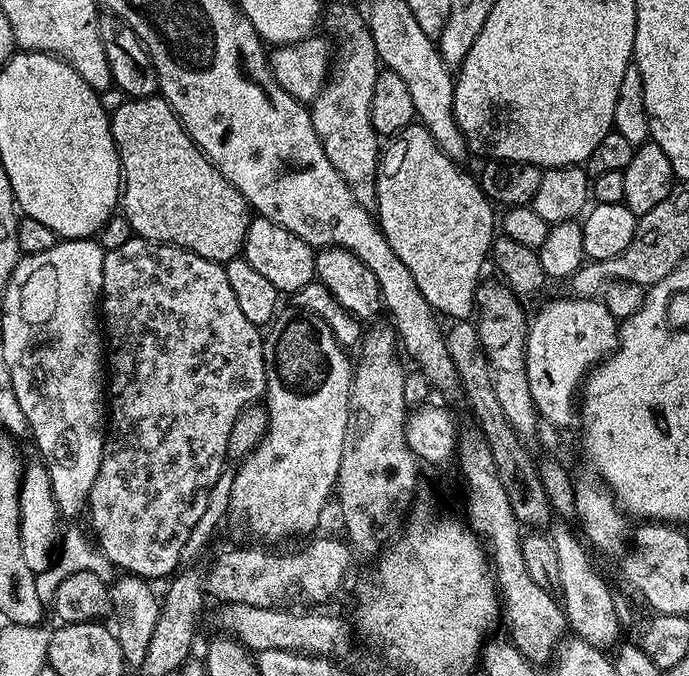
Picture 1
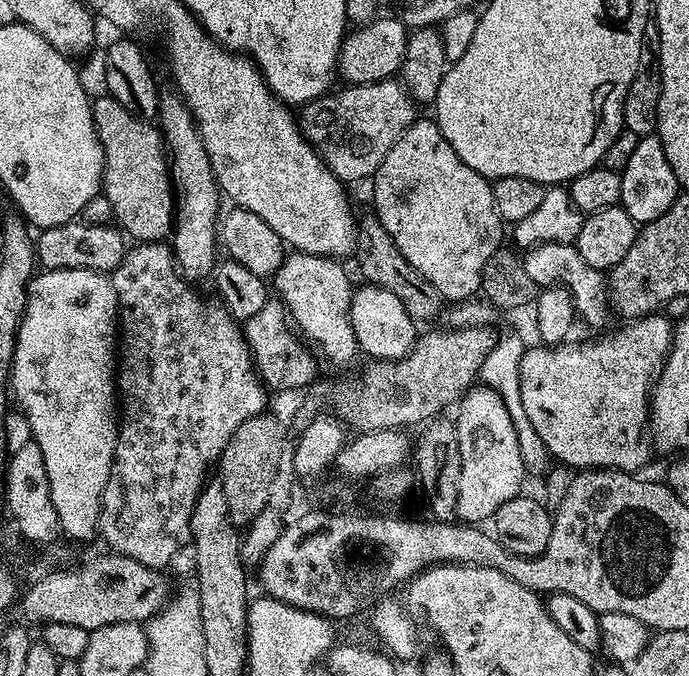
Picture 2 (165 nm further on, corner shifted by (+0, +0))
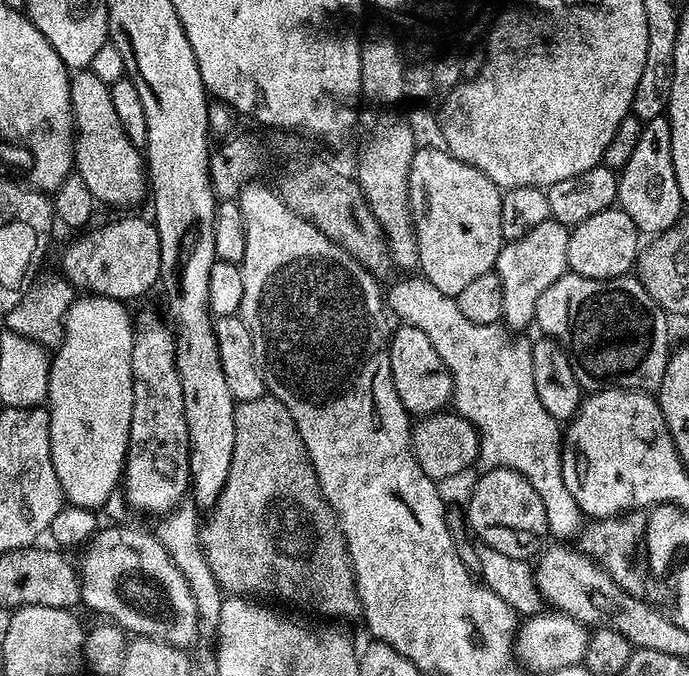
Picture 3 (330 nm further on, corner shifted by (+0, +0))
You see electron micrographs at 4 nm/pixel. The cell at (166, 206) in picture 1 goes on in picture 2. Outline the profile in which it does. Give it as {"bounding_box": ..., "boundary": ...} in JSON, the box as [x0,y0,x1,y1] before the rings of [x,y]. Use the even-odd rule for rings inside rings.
{"bounding_box":[92,95,174,241],"boundary":[[[110,95],[92,100],[92,117],[104,151],[102,194],[110,198],[115,223],[131,239],[133,236],[133,241],[163,241],[174,227],[174,189],[170,156],[159,127],[152,120],[130,114]]]}

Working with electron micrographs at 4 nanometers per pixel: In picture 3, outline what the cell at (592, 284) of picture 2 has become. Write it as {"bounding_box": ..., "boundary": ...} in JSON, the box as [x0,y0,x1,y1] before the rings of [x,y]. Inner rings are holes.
{"bounding_box":[534,271,673,394],"boundary":[[[567,271],[538,298],[534,324],[547,339],[564,347],[581,389],[594,393],[604,388],[630,388],[652,394],[666,374],[673,347],[668,320],[669,313],[650,298],[635,275],[595,280]]]}

